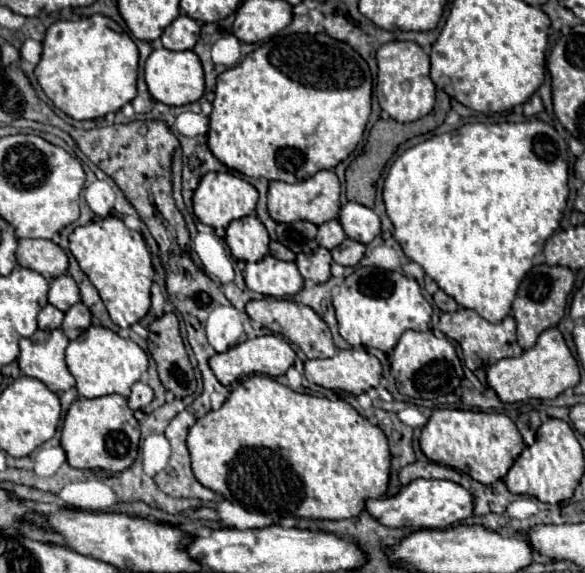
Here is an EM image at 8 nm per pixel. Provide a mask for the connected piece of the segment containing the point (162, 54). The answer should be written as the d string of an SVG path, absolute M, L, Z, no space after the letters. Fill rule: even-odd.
M167 48L153 50L153 54L145 62L145 82L149 86L151 96L167 106L185 106L197 102L205 90L203 66L193 50L183 50L183 52L173 52Z

